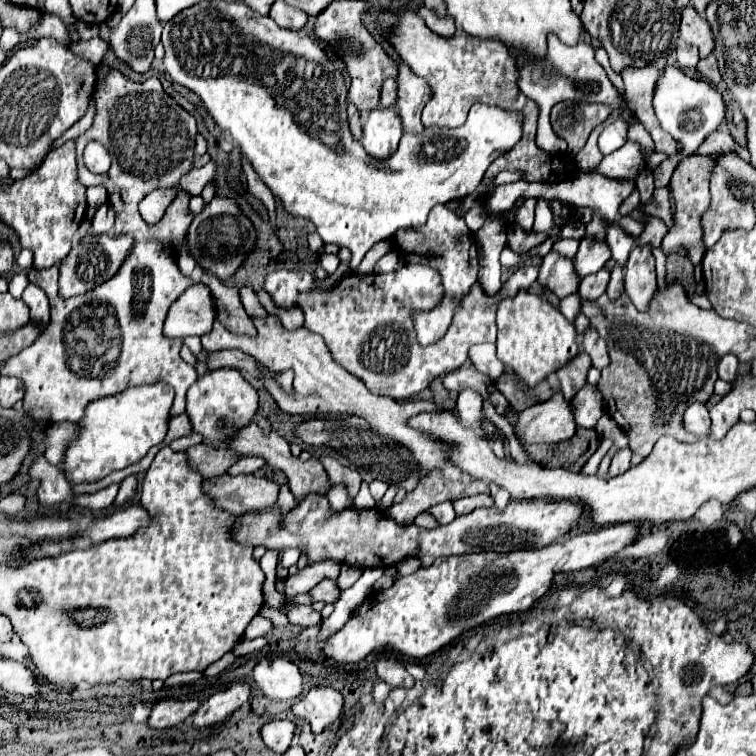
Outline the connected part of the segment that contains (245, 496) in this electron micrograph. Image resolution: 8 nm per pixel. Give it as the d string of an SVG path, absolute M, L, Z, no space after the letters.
M221 476L203 482L215 504L235 516L269 510L279 496L279 484L259 476Z

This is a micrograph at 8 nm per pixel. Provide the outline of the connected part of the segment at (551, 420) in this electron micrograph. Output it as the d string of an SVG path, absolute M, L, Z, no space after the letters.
M559 390L547 402L529 406L519 414L517 438L525 444L557 444L569 440L577 430L570 404Z

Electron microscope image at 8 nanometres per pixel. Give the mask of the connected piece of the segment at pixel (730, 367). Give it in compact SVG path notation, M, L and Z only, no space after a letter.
M725 354L721 360L719 360L719 366L717 366L717 374L721 380L725 382L731 382L735 376L737 376L737 356L733 354Z

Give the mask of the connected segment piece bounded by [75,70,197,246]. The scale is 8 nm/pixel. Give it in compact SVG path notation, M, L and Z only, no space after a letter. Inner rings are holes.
M117 70L97 80L93 100L95 100L93 124L87 132L75 138L77 180L83 186L105 184L111 206L115 208L115 234L131 232L133 236L141 236L141 232L143 234L147 232L147 238L149 234L153 234L155 238L161 238L161 242L169 242L171 246L177 246L193 220L193 214L187 208L189 194L179 194L157 226L147 226L145 222L141 222L137 204L157 188L177 186L179 178L191 170L193 146L197 136L195 118L187 114L163 90L157 78L149 78L145 82L131 82ZM91 140L101 142L113 158L111 170L103 176L91 174L83 164L83 148Z

